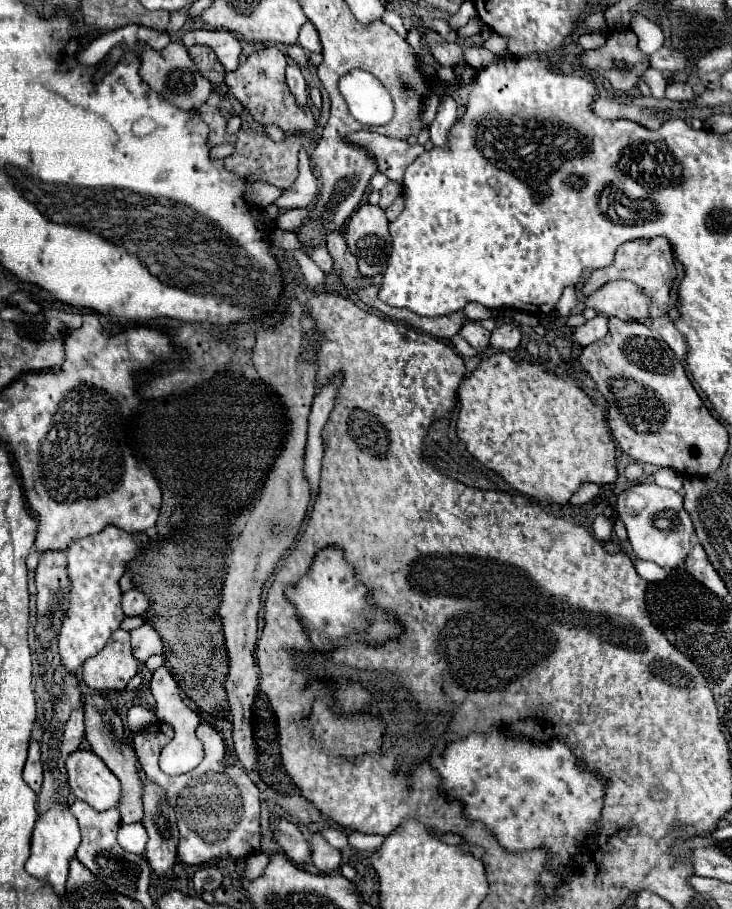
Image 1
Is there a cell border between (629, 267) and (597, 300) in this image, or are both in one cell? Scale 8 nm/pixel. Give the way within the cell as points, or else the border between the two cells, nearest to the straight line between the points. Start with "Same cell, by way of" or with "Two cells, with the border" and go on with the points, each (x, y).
Two cells, with the border (585, 296), (593, 295), (610, 281), (628, 280), (636, 283), (651, 299), (650, 323)

